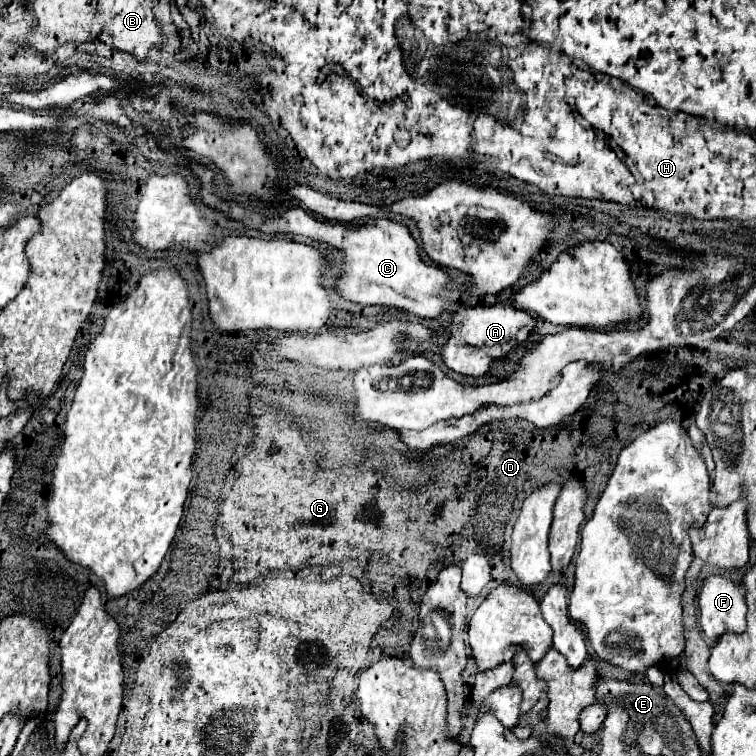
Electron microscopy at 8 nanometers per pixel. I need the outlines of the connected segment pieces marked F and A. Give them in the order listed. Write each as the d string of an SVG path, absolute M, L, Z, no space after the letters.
M708 575L698 593L700 625L706 639L714 641L724 631L742 633L746 629L746 601L740 583L724 575Z
M508 303L496 305L478 305L468 309L458 309L452 315L452 329L446 347L442 349L444 363L462 375L480 377L488 373L490 361L496 357L504 357L516 343L522 343L530 331L534 331L534 319L520 309L514 309Z

